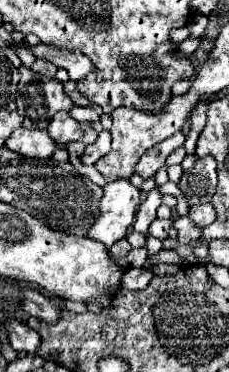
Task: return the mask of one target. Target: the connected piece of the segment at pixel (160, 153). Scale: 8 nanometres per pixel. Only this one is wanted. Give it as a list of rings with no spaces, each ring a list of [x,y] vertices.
[[[179,131],[179,133],[175,133],[173,137],[169,137],[169,139],[161,141],[161,143],[157,143],[153,149],[149,149],[147,153],[143,153],[143,157],[139,159],[139,163],[137,163],[137,167],[135,167],[135,173],[139,173],[143,179],[153,177],[153,175],[165,165],[165,159],[167,159],[177,147],[183,145],[183,141],[185,141],[183,131]]]

